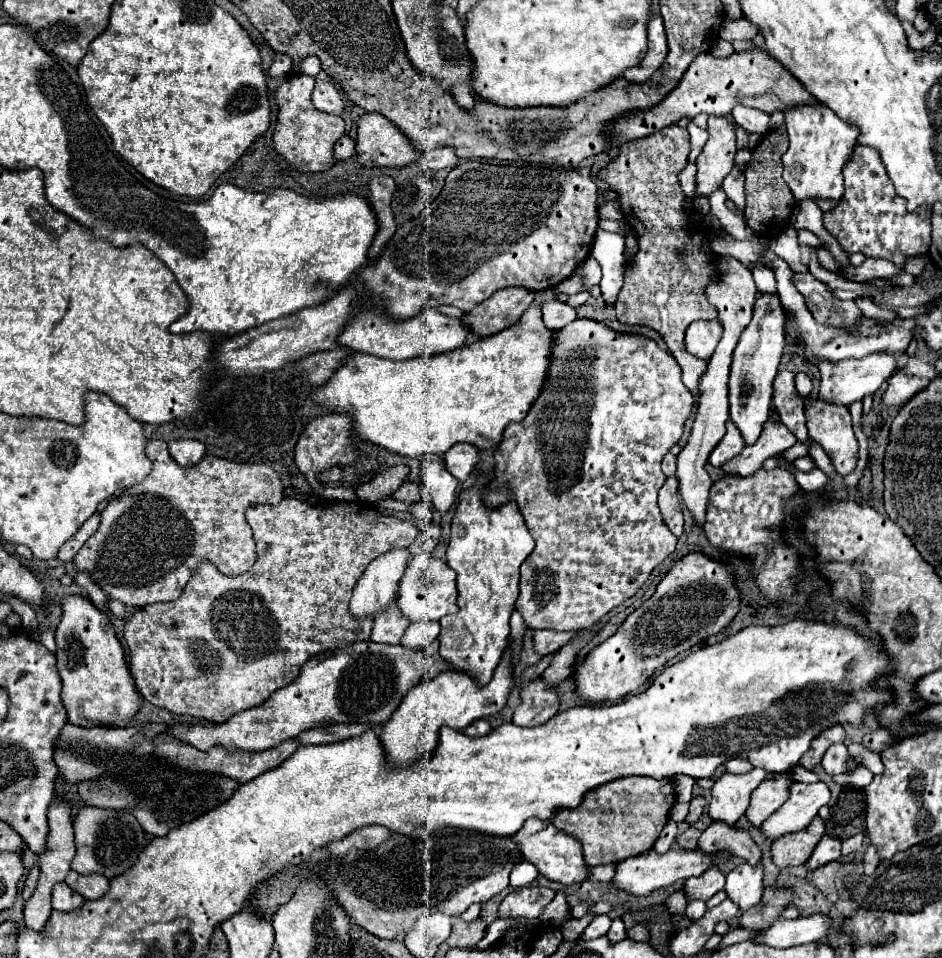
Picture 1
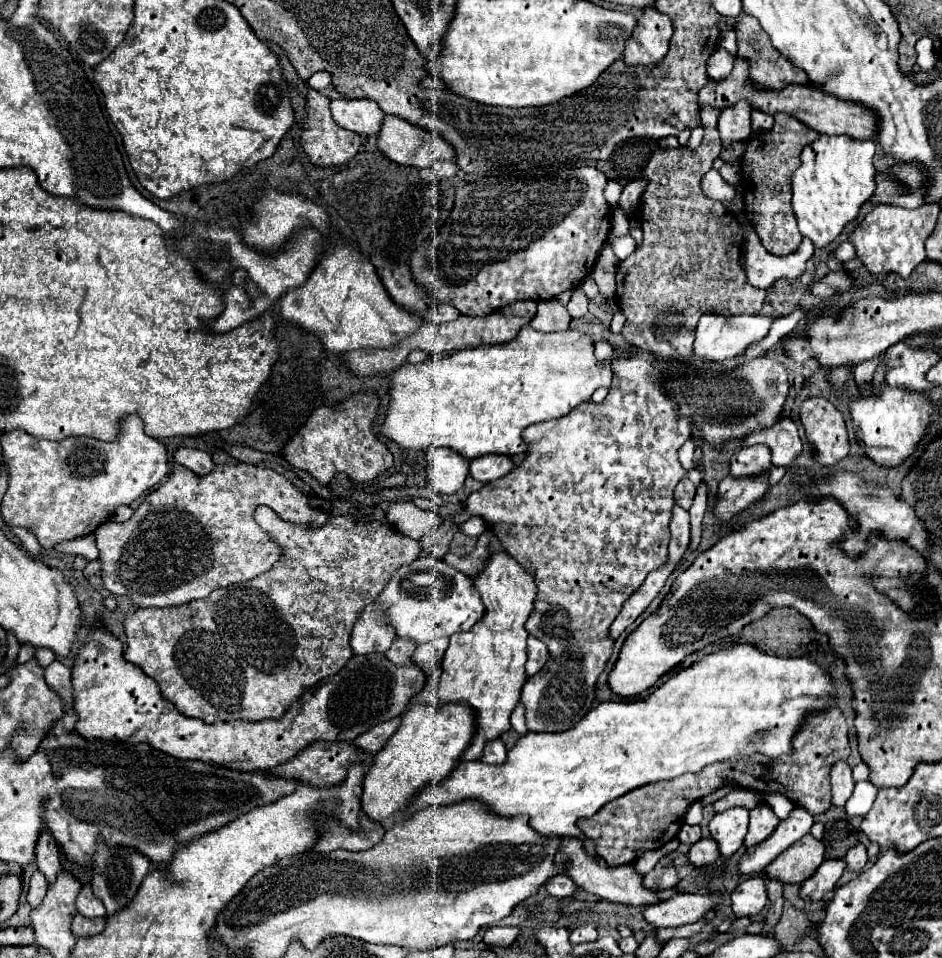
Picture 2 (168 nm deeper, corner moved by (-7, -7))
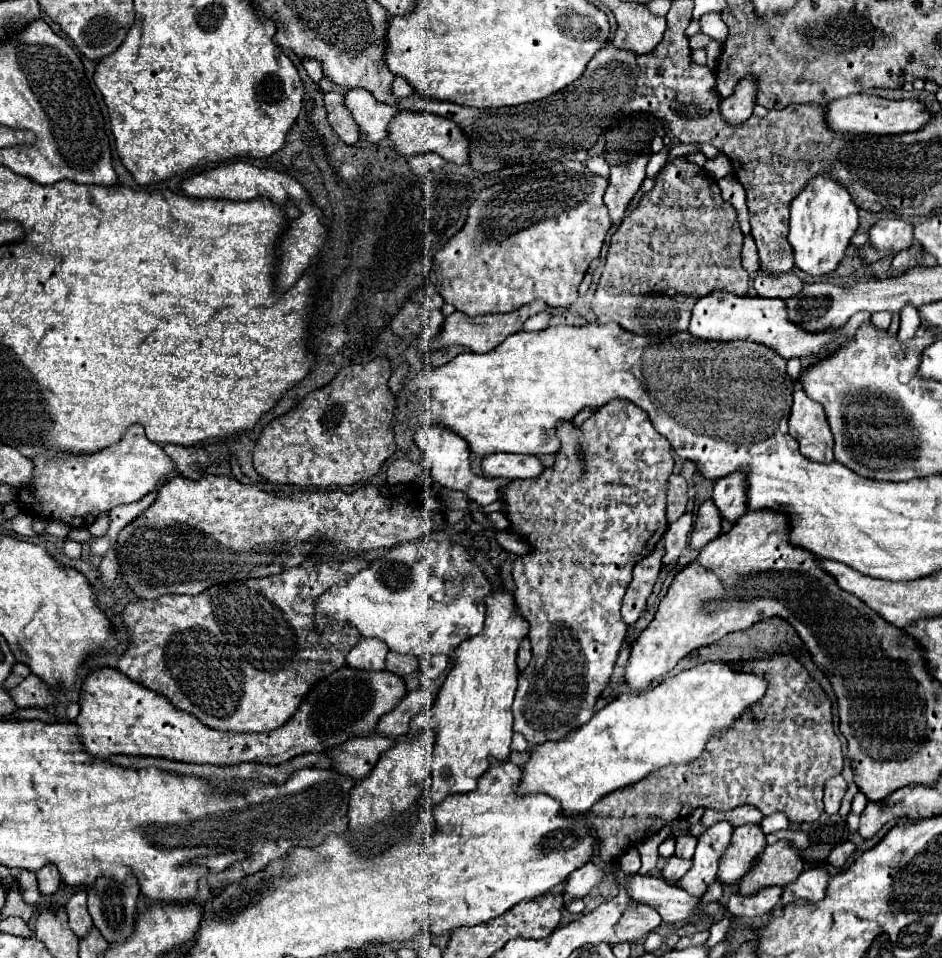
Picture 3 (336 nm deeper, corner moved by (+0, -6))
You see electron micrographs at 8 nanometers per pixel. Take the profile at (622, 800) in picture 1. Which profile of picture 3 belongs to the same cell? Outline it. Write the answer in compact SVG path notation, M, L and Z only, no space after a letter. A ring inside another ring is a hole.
M790 654L770 658L768 662L740 660L734 666L736 670L748 670L768 678L764 698L752 706L752 714L756 714L760 726L742 718L732 730L724 730L720 738L712 738L696 762L688 766L664 766L656 774L648 774L648 778L624 790L614 790L608 798L600 798L584 819L590 820L596 830L602 860L610 862L610 858L620 858L626 850L656 834L664 824L686 818L700 806L726 812L750 804L764 816L784 812L790 824L820 818L824 812L824 784L842 772L842 744L832 726L832 702Z

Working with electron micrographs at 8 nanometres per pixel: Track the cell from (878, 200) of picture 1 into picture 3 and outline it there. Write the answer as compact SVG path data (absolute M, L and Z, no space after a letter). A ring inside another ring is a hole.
M886 218L886 220L880 220L876 226L870 228L868 232L870 236L870 244L878 250L894 250L900 252L900 250L908 250L912 246L912 226L900 218Z

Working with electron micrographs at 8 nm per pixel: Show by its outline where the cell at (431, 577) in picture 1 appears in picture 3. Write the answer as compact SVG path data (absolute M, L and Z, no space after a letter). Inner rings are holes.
M422 538L416 542L398 544L386 550L380 558L372 560L368 568L358 572L344 584L332 586L328 592L320 594L314 602L314 626L318 632L324 630L324 620L336 620L340 624L350 624L358 628L362 638L380 638L386 642L390 652L420 656L429 654L444 654L452 656L454 650L470 636L482 630L482 622L486 616L484 600L492 592L492 584L484 570L476 566L470 552L456 542L450 540L432 540Z

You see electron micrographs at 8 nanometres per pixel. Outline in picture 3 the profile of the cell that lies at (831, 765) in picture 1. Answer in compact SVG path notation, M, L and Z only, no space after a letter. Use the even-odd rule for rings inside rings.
M840 774L826 782L826 786L824 786L824 808L826 808L824 812L826 814L832 816L832 814L838 812L840 802L842 802L842 798L846 794L846 788L848 788L848 784Z

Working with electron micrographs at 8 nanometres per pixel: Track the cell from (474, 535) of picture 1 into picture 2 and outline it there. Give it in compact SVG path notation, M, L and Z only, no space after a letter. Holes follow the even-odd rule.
M491 551L489 559L477 577L473 577L473 589L479 593L485 613L465 633L451 635L451 643L443 659L443 675L437 689L437 703L467 701L477 711L477 735L461 759L479 759L483 745L489 739L505 733L511 723L509 715L519 701L521 687L525 683L525 621L533 609L537 587L533 575L507 551Z

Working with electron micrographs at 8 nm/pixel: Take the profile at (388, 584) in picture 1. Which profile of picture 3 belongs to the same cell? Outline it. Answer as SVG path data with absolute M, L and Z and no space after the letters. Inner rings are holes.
M360 638L358 646L346 656L346 664L358 670L384 670L388 646L378 638Z

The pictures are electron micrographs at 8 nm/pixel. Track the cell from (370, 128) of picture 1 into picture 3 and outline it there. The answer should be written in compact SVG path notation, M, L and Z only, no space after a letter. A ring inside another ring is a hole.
M398 112L394 120L390 122L390 140L394 142L394 148L402 156L416 156L422 152L436 152L446 162L454 164L468 164L468 138L464 138L464 132L456 122L450 118L440 118L438 114L428 112Z

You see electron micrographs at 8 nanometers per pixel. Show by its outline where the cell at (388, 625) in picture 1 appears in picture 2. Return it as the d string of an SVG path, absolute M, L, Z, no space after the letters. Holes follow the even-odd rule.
M395 639L385 655L395 665L405 665L407 661L411 661L411 653L415 651L415 647L417 645L411 639Z

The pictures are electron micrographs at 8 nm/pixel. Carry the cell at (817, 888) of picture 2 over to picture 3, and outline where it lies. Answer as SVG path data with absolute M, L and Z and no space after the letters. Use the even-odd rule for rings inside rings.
M806 868L792 884L784 888L782 904L792 904L798 900L820 902L826 896L828 872L824 868Z

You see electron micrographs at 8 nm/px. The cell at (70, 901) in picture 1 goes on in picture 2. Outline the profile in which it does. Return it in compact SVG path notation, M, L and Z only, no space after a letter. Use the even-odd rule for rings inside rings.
M79 913L73 917L73 923L71 923L71 931L75 935L81 935L81 937L97 935L97 933L103 931L103 927L105 927L105 919L101 919L101 917L99 919L87 919Z

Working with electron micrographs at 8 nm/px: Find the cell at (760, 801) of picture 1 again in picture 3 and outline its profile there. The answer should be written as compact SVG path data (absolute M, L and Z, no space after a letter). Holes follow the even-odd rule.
M748 824L734 828L728 850L720 858L718 880L726 886L736 886L740 878L752 868L754 860L766 846L766 838L760 832L760 826Z

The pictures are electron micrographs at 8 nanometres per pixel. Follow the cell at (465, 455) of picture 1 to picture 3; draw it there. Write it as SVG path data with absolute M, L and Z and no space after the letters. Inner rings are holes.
M500 452L500 454L486 456L482 460L482 468L484 468L484 474L492 478L524 480L524 478L538 478L546 466L536 456Z

